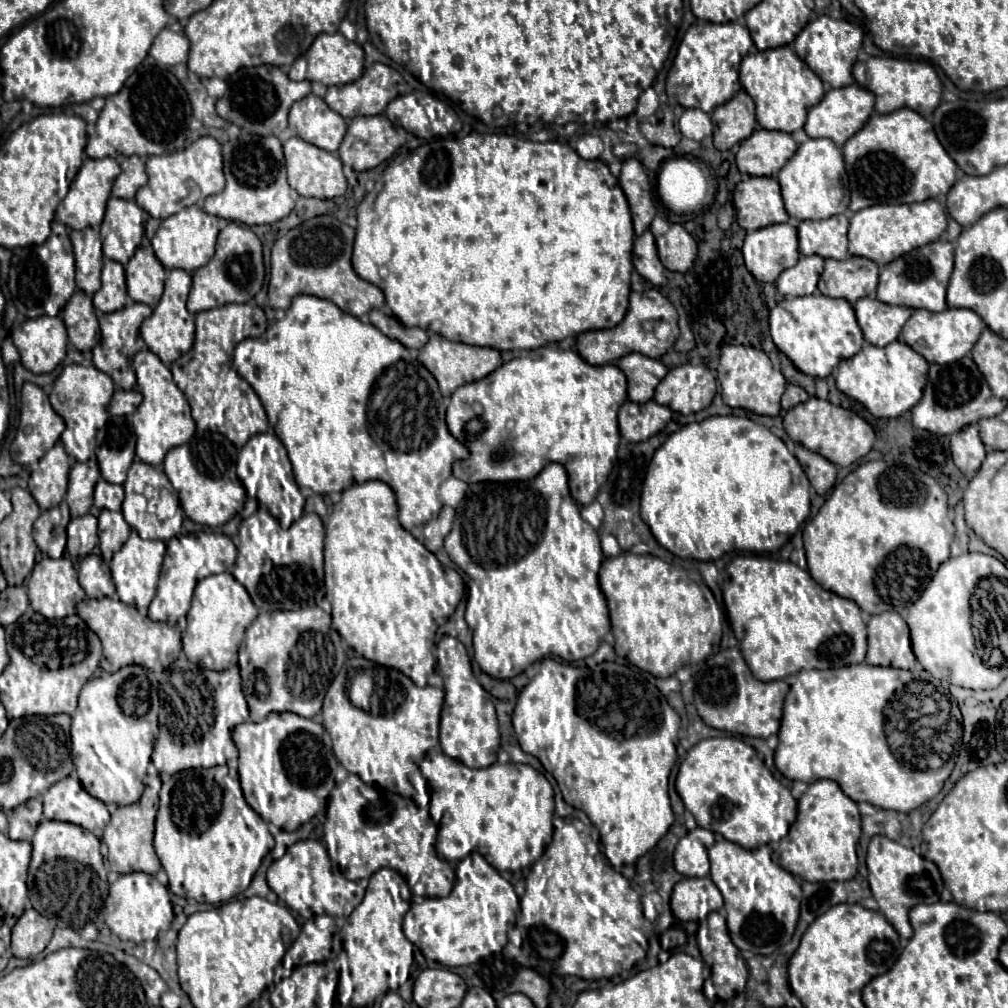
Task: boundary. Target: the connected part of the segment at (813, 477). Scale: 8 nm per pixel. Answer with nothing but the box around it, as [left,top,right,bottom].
[795,445,837,495]

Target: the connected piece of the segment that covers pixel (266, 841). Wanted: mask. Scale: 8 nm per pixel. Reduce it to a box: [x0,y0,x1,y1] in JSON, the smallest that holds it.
[155,765,275,905]

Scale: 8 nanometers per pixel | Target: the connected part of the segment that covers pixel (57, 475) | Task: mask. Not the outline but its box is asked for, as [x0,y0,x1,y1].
[29,441,71,511]

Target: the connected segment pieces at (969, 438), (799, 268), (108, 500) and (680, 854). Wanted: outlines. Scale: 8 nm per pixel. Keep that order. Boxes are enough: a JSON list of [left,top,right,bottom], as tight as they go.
[[951,425,985,477],[777,257,823,297],[95,479,123,511],[673,827,715,877]]

